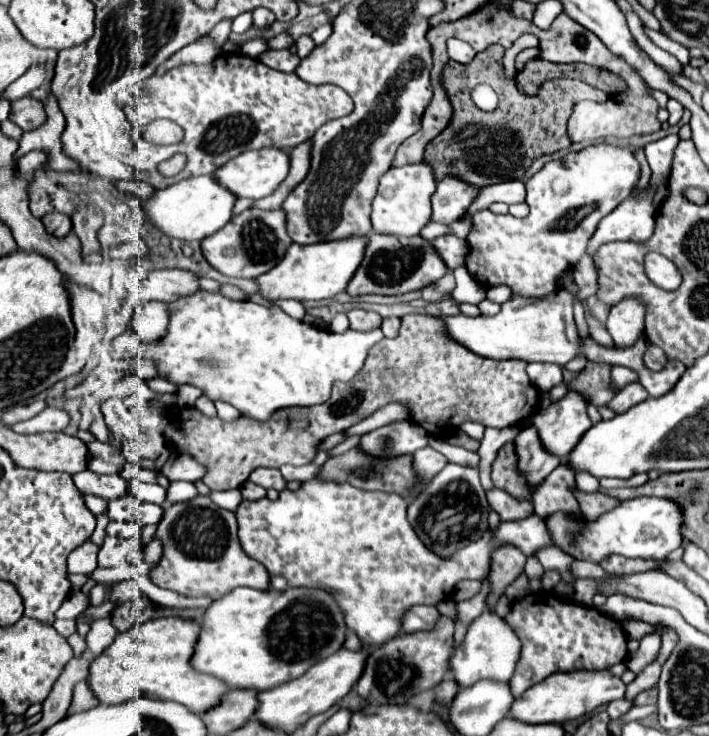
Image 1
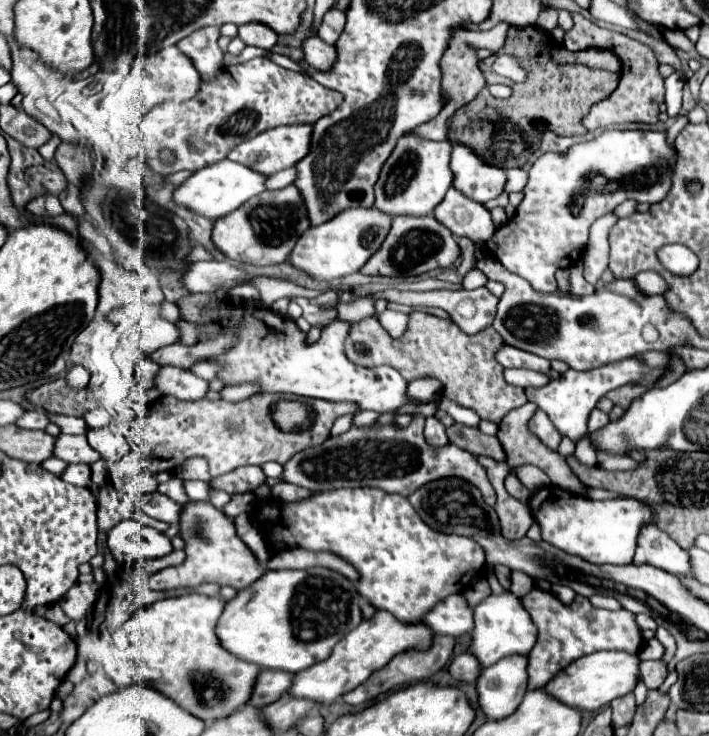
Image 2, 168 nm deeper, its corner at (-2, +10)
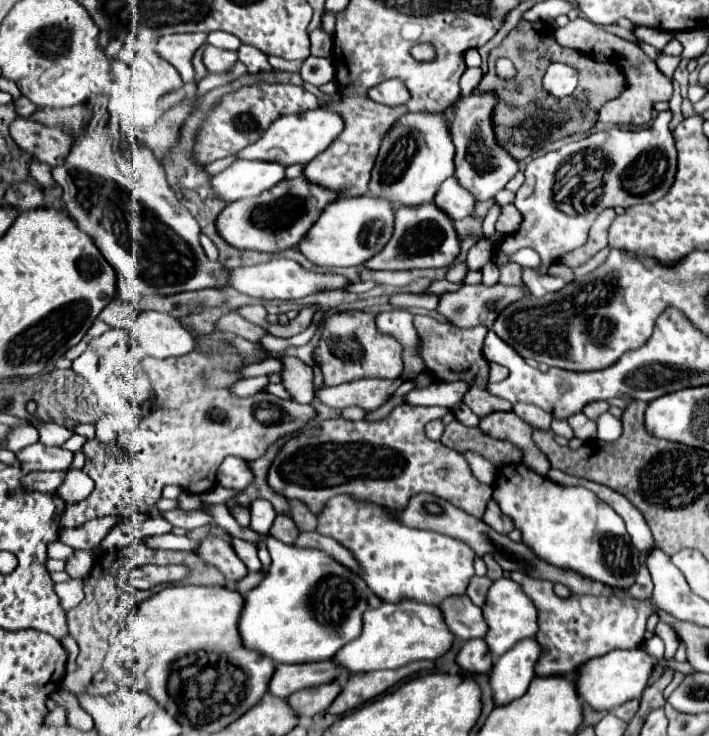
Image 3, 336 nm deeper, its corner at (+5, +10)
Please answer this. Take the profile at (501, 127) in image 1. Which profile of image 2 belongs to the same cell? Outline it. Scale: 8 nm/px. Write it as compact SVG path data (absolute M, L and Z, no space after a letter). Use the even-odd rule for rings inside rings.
M511 27L505 39L505 45L499 53L479 59L479 67L487 85L503 83L505 77L493 71L493 61L497 55L511 55L519 61L519 65L527 71L523 83L515 83L507 79L507 85L513 89L509 99L495 99L487 87L477 93L475 101L465 107L447 121L447 141L453 145L467 145L473 149L477 157L481 157L487 165L495 165L499 169L523 167L529 157L539 149L543 129L551 129L561 137L567 135L583 135L587 133L581 125L581 119L587 115L589 107L601 99L605 99L617 85L619 75L589 69L585 65L555 65L551 61L551 35L537 27Z

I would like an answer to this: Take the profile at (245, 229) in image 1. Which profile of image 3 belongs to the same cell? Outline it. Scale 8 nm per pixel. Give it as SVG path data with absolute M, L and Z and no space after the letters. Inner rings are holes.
M306 177L282 179L278 185L262 193L260 197L240 199L230 203L218 217L216 229L220 237L238 249L254 249L266 253L280 253L296 247L308 229L316 223L326 205L336 201L340 195L324 185L316 185Z

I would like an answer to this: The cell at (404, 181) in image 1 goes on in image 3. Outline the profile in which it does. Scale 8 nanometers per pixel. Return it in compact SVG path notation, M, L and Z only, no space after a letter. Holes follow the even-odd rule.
M404 113L396 125L384 135L384 141L380 145L376 165L372 169L370 179L370 195L372 197L384 197L396 205L422 205L434 201L434 195L442 181L454 175L454 145L450 137L450 129L444 121L444 113Z

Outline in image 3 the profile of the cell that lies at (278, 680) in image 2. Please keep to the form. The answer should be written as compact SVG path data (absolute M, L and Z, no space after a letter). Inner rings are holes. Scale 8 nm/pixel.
M332 659L304 665L278 665L270 681L270 693L286 699L300 689L332 683L334 679L344 679L346 675L348 673L344 673L344 669L336 669L336 665L332 665Z

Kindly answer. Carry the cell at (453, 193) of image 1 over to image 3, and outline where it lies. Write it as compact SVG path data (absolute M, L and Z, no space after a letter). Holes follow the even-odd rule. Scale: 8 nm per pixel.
M472 93L468 97L462 97L454 105L454 121L450 125L452 139L456 145L456 157L454 157L456 179L478 201L492 199L520 171L518 161L512 159L512 155L506 153L496 141L496 135L492 129L494 107L496 107L496 95Z

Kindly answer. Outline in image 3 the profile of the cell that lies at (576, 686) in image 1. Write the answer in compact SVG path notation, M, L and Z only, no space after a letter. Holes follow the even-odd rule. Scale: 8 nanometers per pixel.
M616 649L616 651L610 651L598 659L592 659L588 663L584 663L580 669L578 669L578 681L576 681L576 687L578 687L578 695L592 707L592 709L598 709L598 711L610 711L626 701L632 701L632 699L640 699L642 691L646 689L648 685L648 679L654 671L654 657L644 653L642 649L628 649L628 651L622 651L622 649Z

